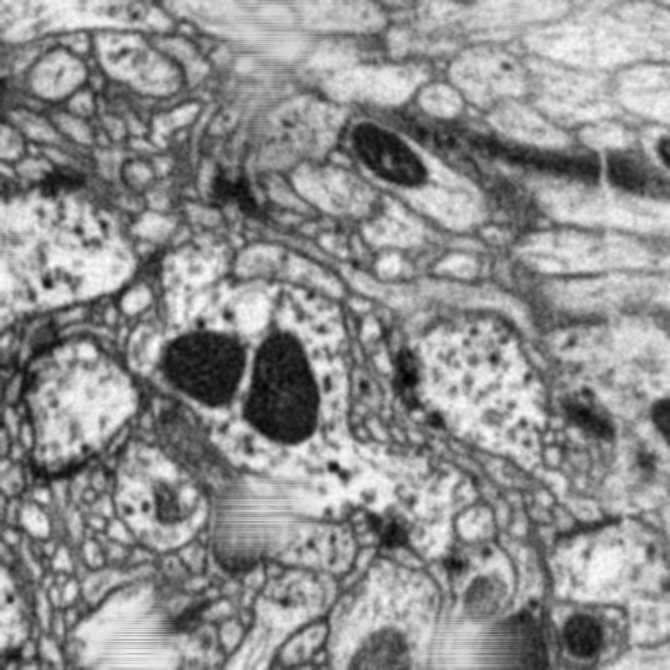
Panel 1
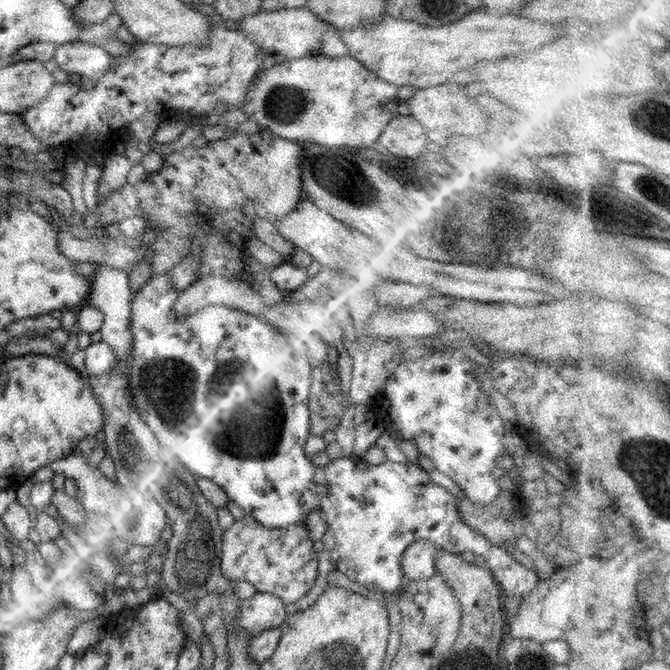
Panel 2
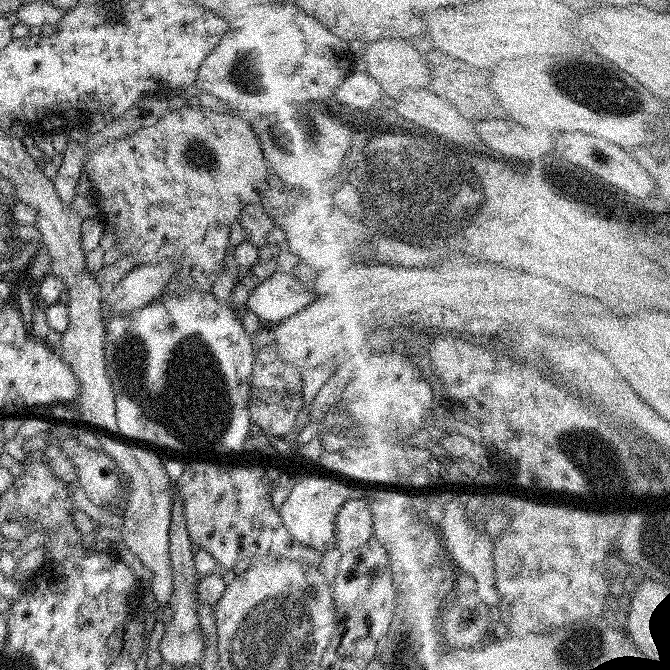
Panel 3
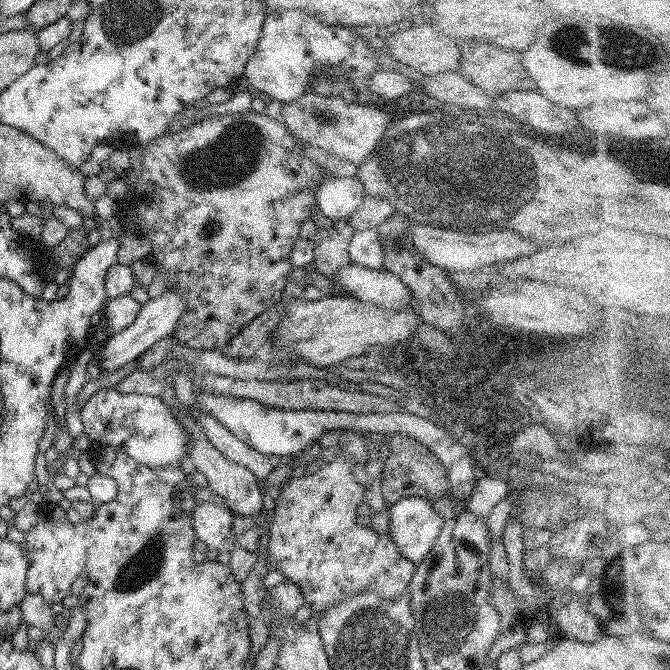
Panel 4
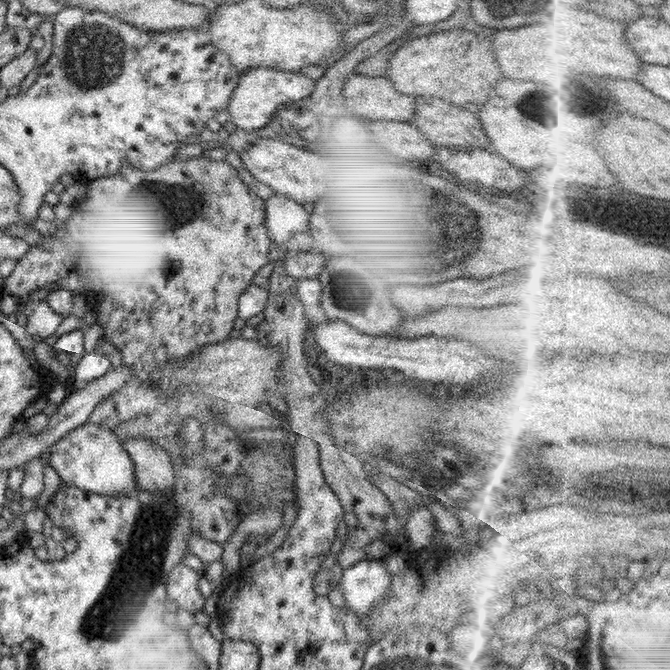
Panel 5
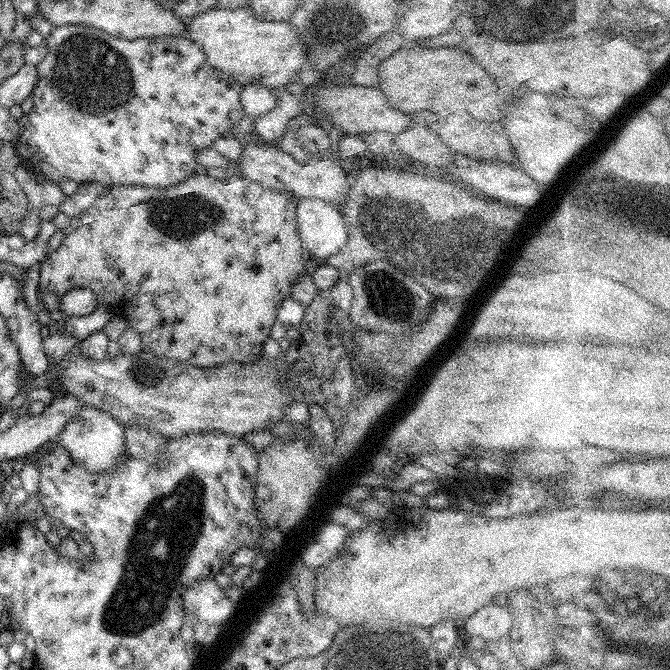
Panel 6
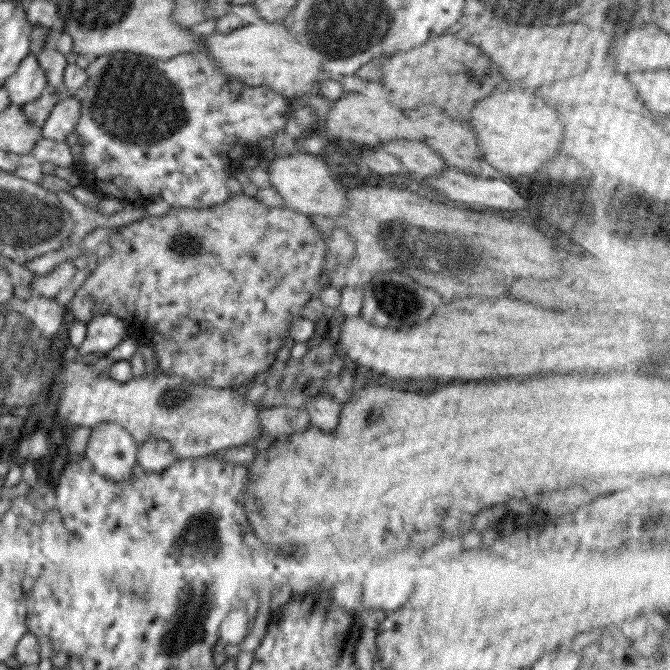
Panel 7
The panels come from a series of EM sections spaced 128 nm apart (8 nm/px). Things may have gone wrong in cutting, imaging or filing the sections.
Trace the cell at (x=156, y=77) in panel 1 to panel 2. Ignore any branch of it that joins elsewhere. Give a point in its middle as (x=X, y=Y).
(x=89, y=61)

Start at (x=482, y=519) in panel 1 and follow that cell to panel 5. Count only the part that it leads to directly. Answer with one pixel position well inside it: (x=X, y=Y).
(x=364, y=587)

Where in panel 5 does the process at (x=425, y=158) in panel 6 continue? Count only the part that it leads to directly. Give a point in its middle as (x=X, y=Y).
(x=400, y=139)

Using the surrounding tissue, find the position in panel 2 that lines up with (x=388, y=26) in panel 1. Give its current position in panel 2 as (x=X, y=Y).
(x=366, y=58)

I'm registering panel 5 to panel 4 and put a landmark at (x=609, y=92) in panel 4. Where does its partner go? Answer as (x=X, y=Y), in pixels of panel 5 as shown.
(x=576, y=141)

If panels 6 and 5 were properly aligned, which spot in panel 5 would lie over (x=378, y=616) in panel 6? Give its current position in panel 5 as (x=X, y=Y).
(x=395, y=649)

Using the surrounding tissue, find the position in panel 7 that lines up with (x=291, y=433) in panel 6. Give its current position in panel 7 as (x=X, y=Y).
(x=306, y=442)

